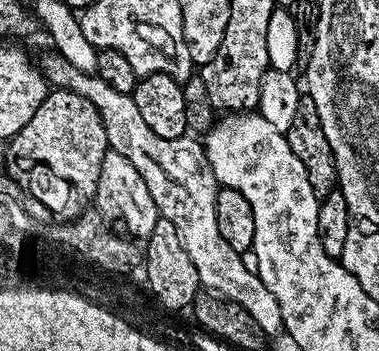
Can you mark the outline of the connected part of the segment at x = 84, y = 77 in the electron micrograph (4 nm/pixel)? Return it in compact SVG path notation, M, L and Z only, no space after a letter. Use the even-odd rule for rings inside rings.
M50 51L39 61L39 68L53 89L66 89L75 95L83 95L83 99L87 99L97 108L103 127L109 132L110 150L123 155L123 159L131 159L135 171L143 175L143 183L147 183L151 199L155 199L158 214L166 217L175 227L175 231L179 231L183 247L187 247L187 255L191 255L197 273L201 276L202 286L210 285L213 288L210 290L220 291L225 295L232 294L231 300L249 312L262 334L280 334L283 326L275 295L267 291L260 277L243 267L241 254L229 246L227 239L223 239L219 231L215 215L219 186L209 172L204 148L198 142L196 145L195 142L189 141L190 139L168 141L155 135L155 131L147 127L143 115L139 115L139 107L135 107L130 94L115 91L115 87L103 83L103 79L96 73L84 73L56 51Z

